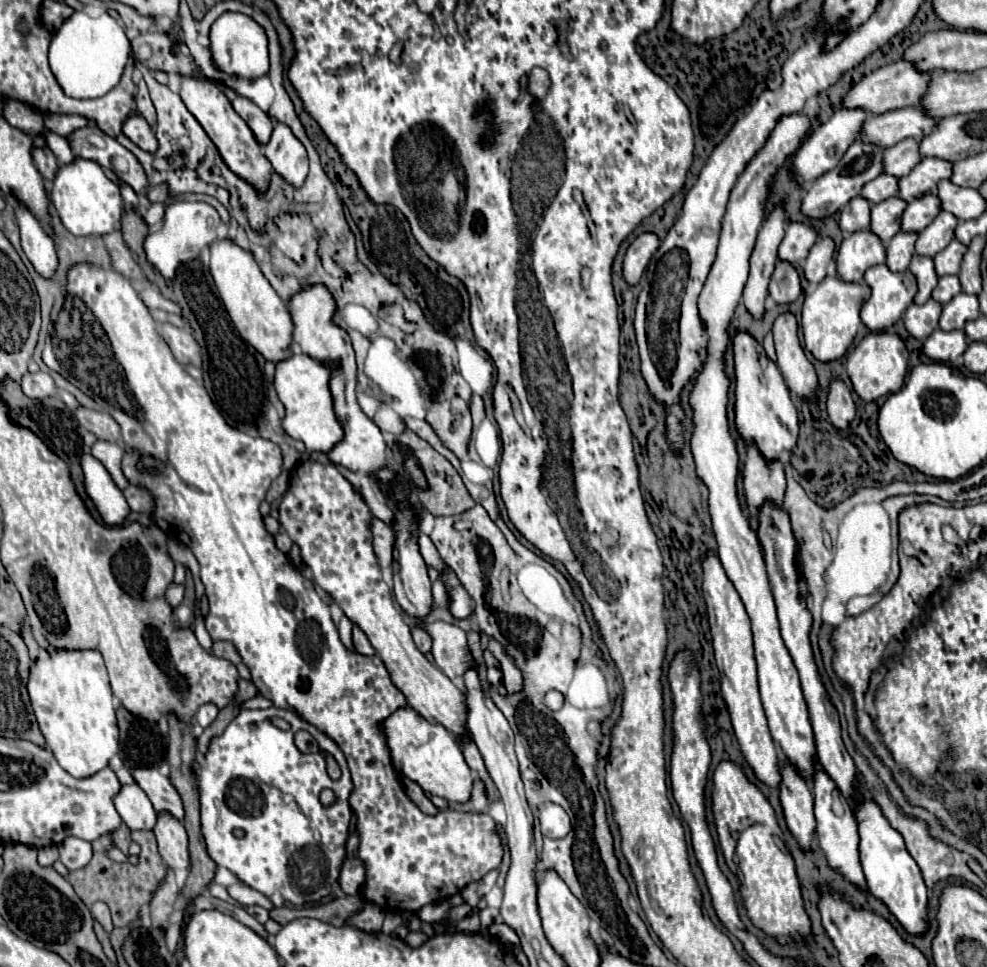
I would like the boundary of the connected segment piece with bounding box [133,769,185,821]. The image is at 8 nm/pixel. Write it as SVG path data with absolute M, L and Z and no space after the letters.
M135 769L133 777L159 813L169 813L177 821L183 821L185 813L181 799L167 777L163 777L157 769Z

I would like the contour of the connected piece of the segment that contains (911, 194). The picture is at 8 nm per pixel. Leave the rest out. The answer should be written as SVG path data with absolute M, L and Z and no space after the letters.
M921 159L909 175L899 179L897 197L911 203L923 195L937 195L937 181L951 175L951 163L943 159Z

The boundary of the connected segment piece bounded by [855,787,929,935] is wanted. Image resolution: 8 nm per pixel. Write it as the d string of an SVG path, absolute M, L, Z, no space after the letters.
M861 787L861 793L857 797L855 807L855 819L859 823L859 835L861 835L861 863L865 871L867 885L871 893L887 905L891 915L903 925L903 929L911 935L923 935L927 925L927 913L929 913L929 899L927 899L927 887L921 877L921 871L909 851L905 849L905 843L893 827L889 827L889 821L881 815L881 809L865 797L865 789Z

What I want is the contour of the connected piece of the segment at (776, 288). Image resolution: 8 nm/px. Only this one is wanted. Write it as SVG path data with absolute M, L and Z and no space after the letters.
M777 263L769 283L769 293L773 301L779 305L789 305L799 297L801 293L799 275L791 263Z

